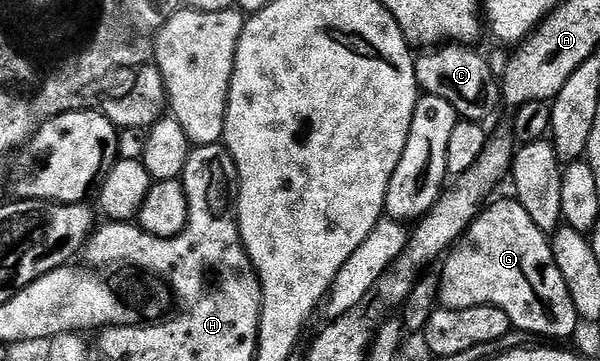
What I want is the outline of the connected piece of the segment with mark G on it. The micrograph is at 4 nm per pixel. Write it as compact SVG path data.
M514 197L498 199L485 206L459 242L447 252L443 260L444 272L440 271L438 275L439 302L450 311L471 307L497 307L502 309L502 313L506 313L506 317L510 317L517 332L541 335L544 338L541 340L544 341L570 338L575 333L576 326L581 326L582 320L574 309L570 289L566 289L566 281L554 261L549 236L538 229L534 221L530 221L530 213L526 213L526 209L522 209L522 205Z

